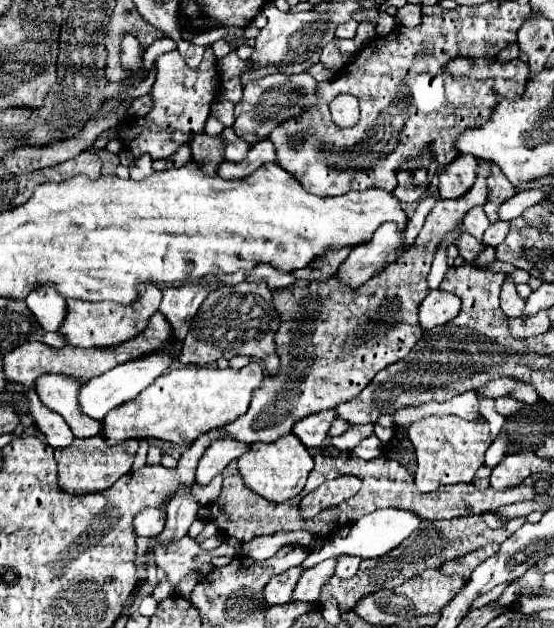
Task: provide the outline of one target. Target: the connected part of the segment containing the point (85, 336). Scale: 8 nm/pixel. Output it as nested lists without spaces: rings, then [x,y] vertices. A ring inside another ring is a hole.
[[[153,283],[139,285],[141,299],[131,305],[107,305],[107,303],[91,303],[91,301],[75,301],[67,299],[67,317],[63,319],[63,325],[59,327],[59,333],[67,339],[67,345],[71,347],[95,347],[95,349],[107,349],[121,345],[123,341],[129,341],[131,337],[137,337],[147,327],[147,321],[151,315],[159,309],[161,303],[161,289]]]

